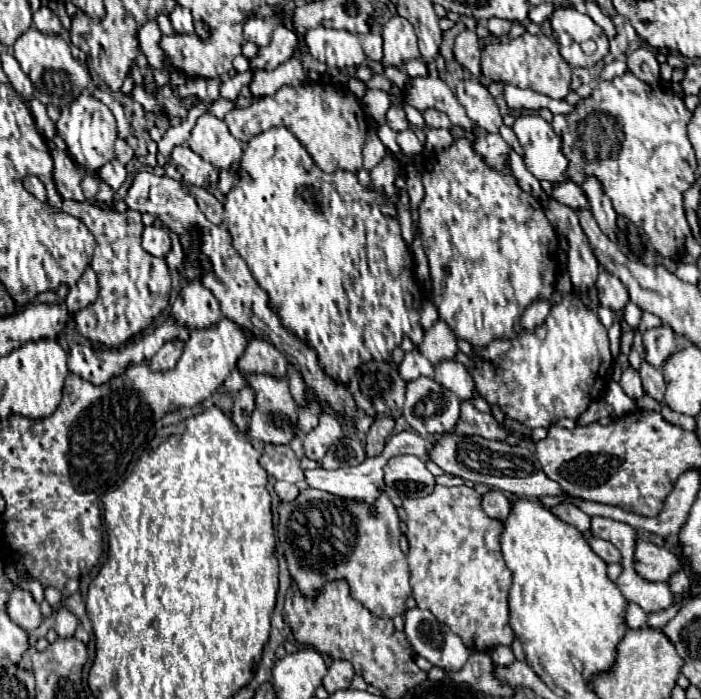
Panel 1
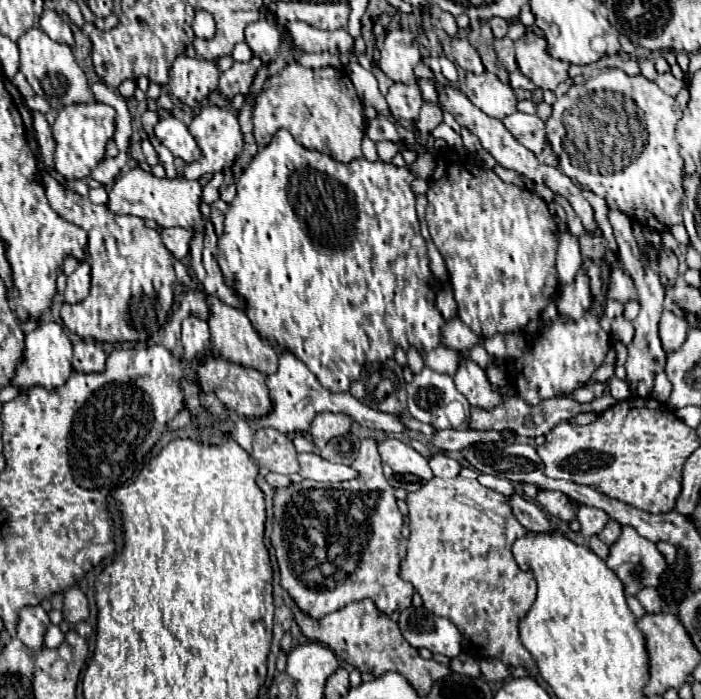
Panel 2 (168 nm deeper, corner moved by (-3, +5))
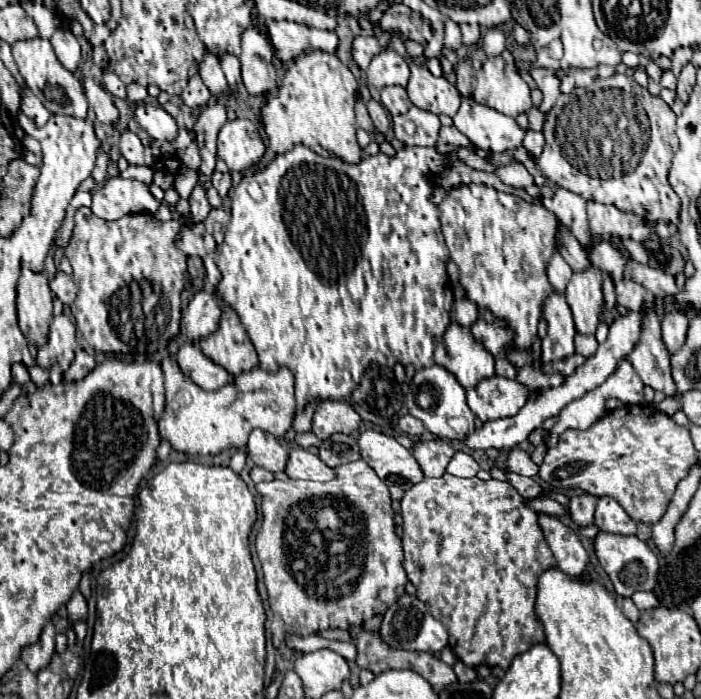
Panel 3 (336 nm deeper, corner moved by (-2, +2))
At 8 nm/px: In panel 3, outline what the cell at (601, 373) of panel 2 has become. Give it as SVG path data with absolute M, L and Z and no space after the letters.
M526 364L518 369L516 380L533 391L541 388L558 387L563 383L564 376L559 373L543 374L534 369L532 365Z

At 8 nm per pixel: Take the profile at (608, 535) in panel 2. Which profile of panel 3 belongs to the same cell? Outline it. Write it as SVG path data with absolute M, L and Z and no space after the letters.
M598 498L598 506L596 506L596 526L600 528L600 532L608 532L608 534L634 534L636 532L636 522L622 510L622 506L612 500L612 498Z

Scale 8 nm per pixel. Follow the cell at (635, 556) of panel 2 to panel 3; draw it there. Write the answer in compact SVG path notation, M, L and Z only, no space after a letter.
M598 534L594 540L596 556L600 560L600 566L610 576L614 590L618 596L628 598L638 590L652 590L656 586L656 574L658 574L658 556L646 546L646 542L638 540L636 536L620 536L620 534Z

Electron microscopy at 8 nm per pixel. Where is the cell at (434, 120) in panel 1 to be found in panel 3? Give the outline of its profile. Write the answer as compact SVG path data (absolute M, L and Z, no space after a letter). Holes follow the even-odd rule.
M412 106L406 114L392 118L394 120L394 134L406 146L434 146L438 140L440 120L436 114L420 110ZM406 124L414 124L414 132L406 130Z

